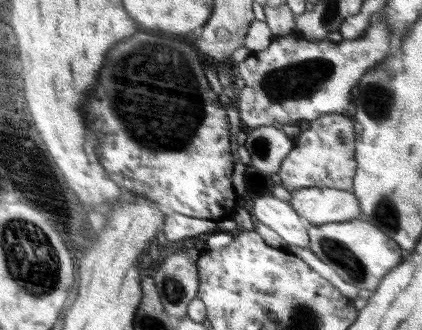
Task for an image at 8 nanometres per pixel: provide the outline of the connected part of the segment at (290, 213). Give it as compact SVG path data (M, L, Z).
M264 195L254 201L254 220L268 225L286 241L288 245L309 247L306 225L296 210L273 195Z

